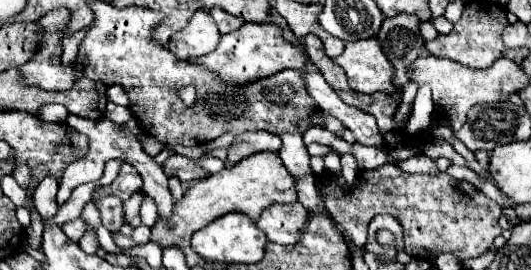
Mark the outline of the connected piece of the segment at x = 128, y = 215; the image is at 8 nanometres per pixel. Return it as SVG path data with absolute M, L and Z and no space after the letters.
M142 189L135 192L129 199L123 203L125 205L125 223L131 227L138 227L141 225L139 221L139 205L142 205L146 195Z

